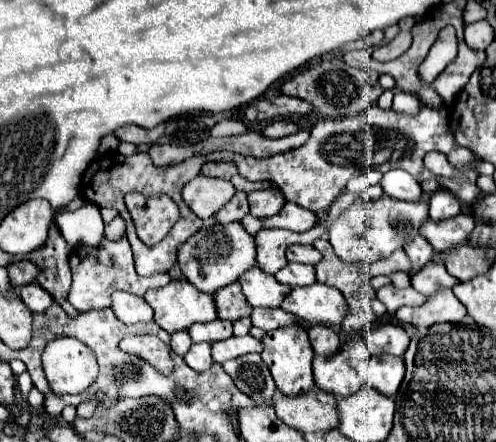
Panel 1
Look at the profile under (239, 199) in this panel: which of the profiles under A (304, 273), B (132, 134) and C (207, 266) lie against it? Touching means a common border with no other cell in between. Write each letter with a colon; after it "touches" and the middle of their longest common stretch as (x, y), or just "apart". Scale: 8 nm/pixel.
A: apart
B: apart
C: touches (224, 224)

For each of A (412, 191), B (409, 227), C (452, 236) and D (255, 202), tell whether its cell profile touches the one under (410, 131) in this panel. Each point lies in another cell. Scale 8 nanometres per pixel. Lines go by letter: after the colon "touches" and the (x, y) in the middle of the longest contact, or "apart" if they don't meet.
A: touches (404, 171)
B: touches (428, 207)
C: touches (443, 219)
D: touches (282, 193)

